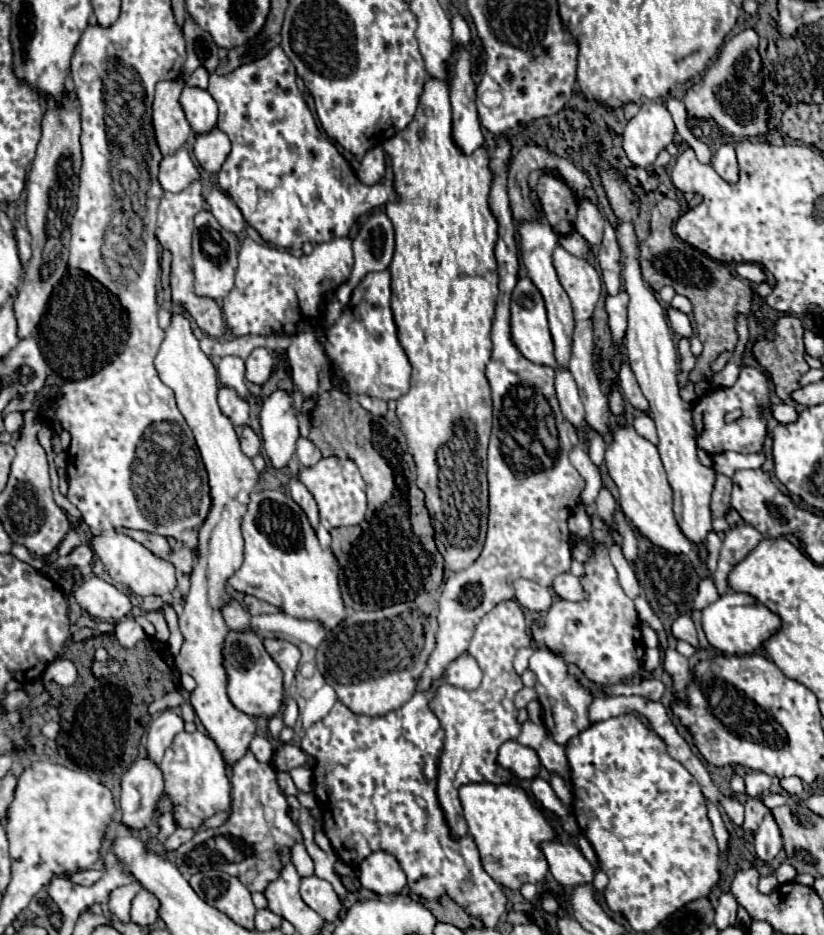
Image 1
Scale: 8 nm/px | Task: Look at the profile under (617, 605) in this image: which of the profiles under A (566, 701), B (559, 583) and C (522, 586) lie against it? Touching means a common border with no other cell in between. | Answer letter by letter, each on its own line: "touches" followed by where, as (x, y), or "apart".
A: touches (557, 655)
B: touches (582, 589)
C: touches (547, 609)

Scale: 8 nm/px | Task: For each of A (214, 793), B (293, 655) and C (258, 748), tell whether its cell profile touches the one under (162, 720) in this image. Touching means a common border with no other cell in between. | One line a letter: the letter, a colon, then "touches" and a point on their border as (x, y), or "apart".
A: touches (170, 745)
B: apart
C: apart

